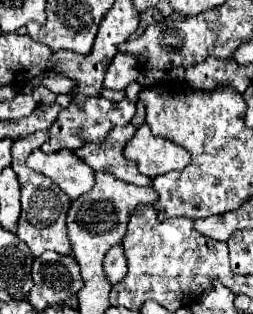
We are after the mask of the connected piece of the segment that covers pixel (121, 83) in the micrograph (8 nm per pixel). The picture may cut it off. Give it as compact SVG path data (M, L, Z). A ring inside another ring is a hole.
M118 53L112 59L112 65L106 71L104 77L104 89L114 89L114 91L122 91L126 89L128 83L136 81L138 77L138 67L136 67L136 57L128 55L128 53Z

